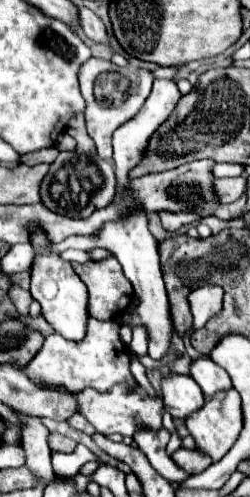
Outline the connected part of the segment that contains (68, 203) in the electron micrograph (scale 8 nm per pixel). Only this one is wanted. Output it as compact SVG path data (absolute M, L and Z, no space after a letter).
M76 115L70 121L68 129L78 129L78 147L72 153L62 151L58 159L50 165L50 171L40 185L40 197L50 211L58 215L66 215L70 219L84 219L90 217L96 209L102 209L112 203L112 197L116 193L116 175L112 163L98 157L94 149L94 141L86 133L84 115Z

